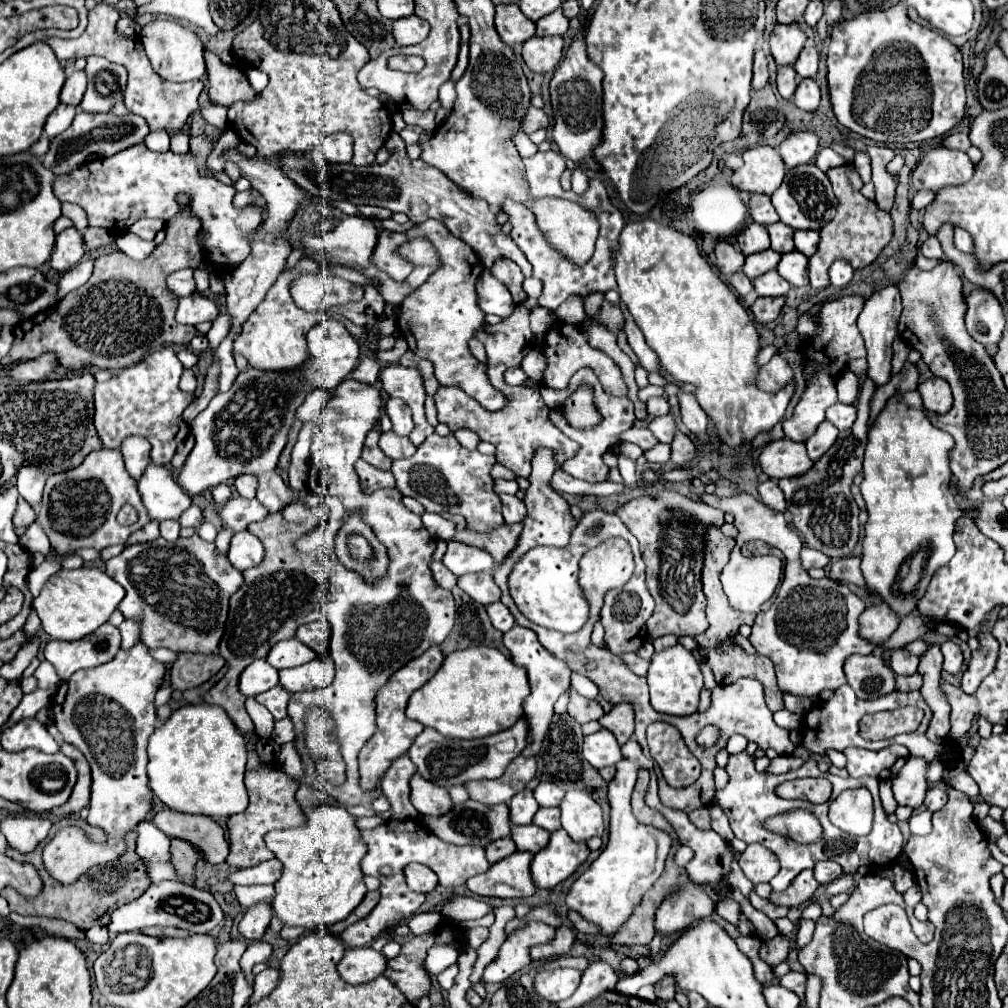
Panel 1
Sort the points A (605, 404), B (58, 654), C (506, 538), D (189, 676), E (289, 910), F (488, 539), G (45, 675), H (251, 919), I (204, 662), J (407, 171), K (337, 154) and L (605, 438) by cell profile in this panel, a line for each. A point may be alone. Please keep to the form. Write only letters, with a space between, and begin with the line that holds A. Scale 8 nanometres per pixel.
A L
B
C F
D I
E
G
H
J
K

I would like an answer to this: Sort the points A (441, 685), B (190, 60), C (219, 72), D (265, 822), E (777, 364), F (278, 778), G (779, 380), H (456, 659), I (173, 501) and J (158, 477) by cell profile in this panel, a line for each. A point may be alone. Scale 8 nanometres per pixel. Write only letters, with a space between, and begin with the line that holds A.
A H
B
C
D F
E G
I J

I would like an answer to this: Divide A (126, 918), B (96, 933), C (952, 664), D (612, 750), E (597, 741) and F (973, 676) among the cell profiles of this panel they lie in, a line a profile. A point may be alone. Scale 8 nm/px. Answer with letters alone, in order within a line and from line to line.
A
B
C
D E
F

